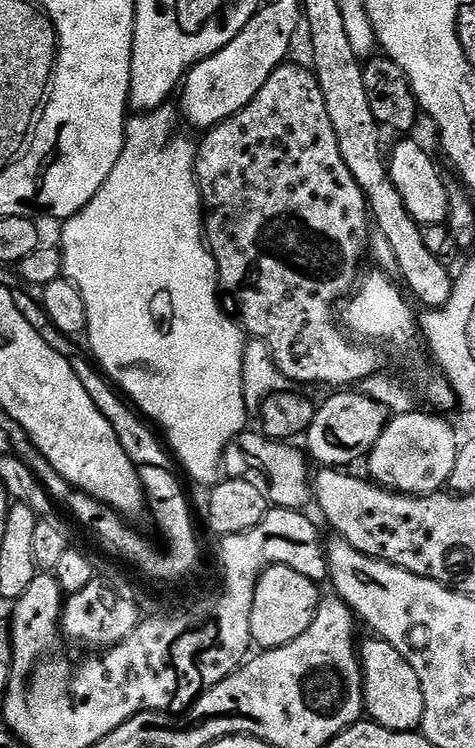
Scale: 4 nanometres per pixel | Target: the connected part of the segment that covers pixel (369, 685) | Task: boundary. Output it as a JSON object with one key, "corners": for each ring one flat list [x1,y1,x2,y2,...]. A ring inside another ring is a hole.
{"corners":[[371,638,359,645,360,664,364,667,364,706,367,715,377,724,395,732,414,732,424,723,422,682,414,674,414,666,385,640]]}

